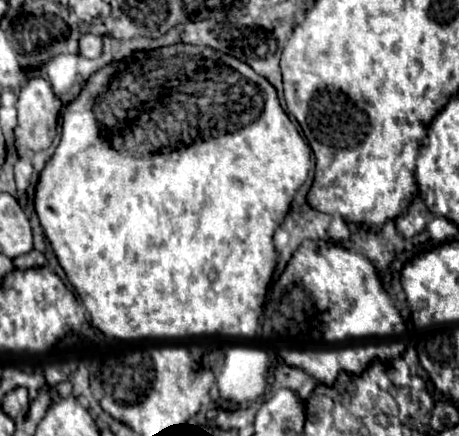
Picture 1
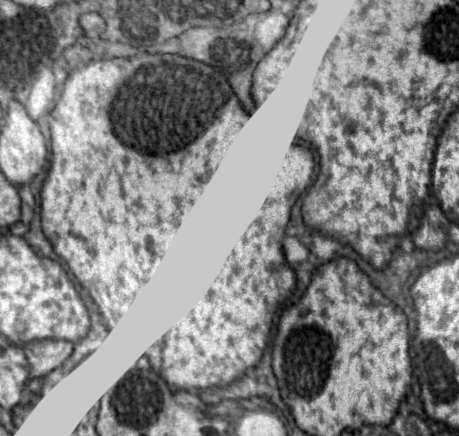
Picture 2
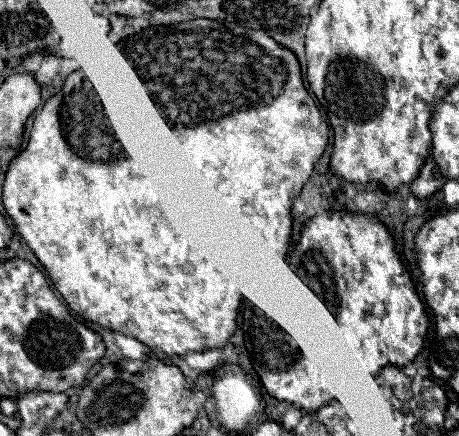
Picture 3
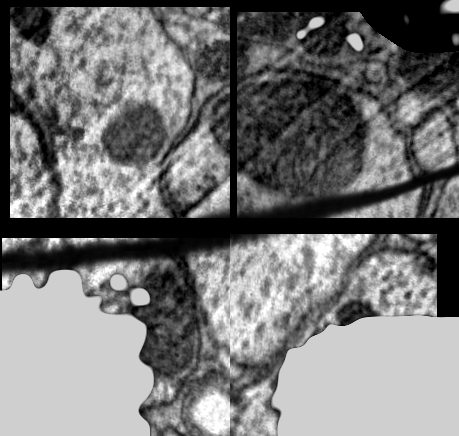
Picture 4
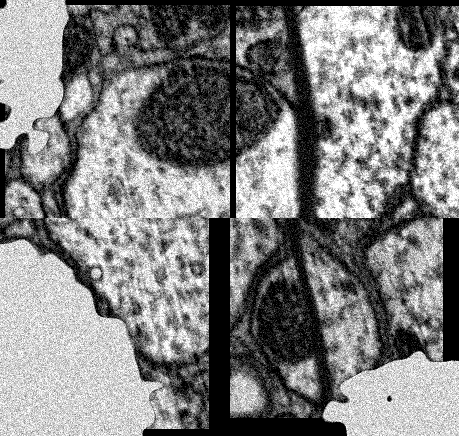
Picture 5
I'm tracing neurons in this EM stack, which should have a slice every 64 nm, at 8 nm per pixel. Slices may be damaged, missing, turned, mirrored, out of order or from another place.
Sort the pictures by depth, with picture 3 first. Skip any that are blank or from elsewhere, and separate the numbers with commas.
3, 1, 4, 5, 2

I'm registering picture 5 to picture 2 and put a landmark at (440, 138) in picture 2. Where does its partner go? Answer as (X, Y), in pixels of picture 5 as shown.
(417, 141)

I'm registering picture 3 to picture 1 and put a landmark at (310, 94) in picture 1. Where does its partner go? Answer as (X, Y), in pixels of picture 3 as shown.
(330, 71)

